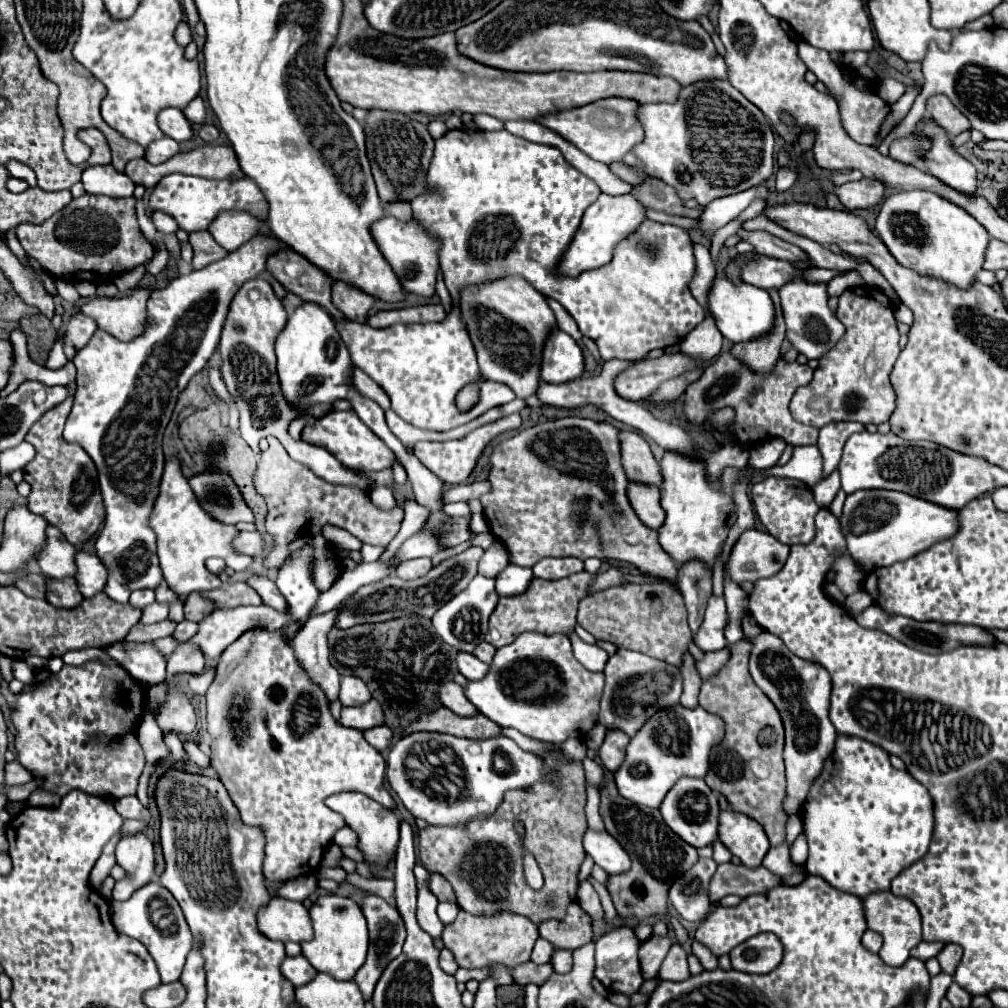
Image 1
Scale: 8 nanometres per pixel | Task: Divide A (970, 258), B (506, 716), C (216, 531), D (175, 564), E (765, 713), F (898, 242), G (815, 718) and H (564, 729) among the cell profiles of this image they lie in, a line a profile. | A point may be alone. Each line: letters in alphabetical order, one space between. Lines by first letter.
A F
B H
C D
E
G

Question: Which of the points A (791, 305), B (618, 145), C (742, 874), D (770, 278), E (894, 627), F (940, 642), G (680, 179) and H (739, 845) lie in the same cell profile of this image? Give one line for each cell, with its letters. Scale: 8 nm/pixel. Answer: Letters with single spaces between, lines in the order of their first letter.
A
B
C
D
E F
G
H

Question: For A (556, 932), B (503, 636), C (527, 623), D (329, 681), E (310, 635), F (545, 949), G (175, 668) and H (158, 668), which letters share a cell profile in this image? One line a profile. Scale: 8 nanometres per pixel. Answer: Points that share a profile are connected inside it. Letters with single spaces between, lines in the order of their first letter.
A
B C
D E
F
G
H

